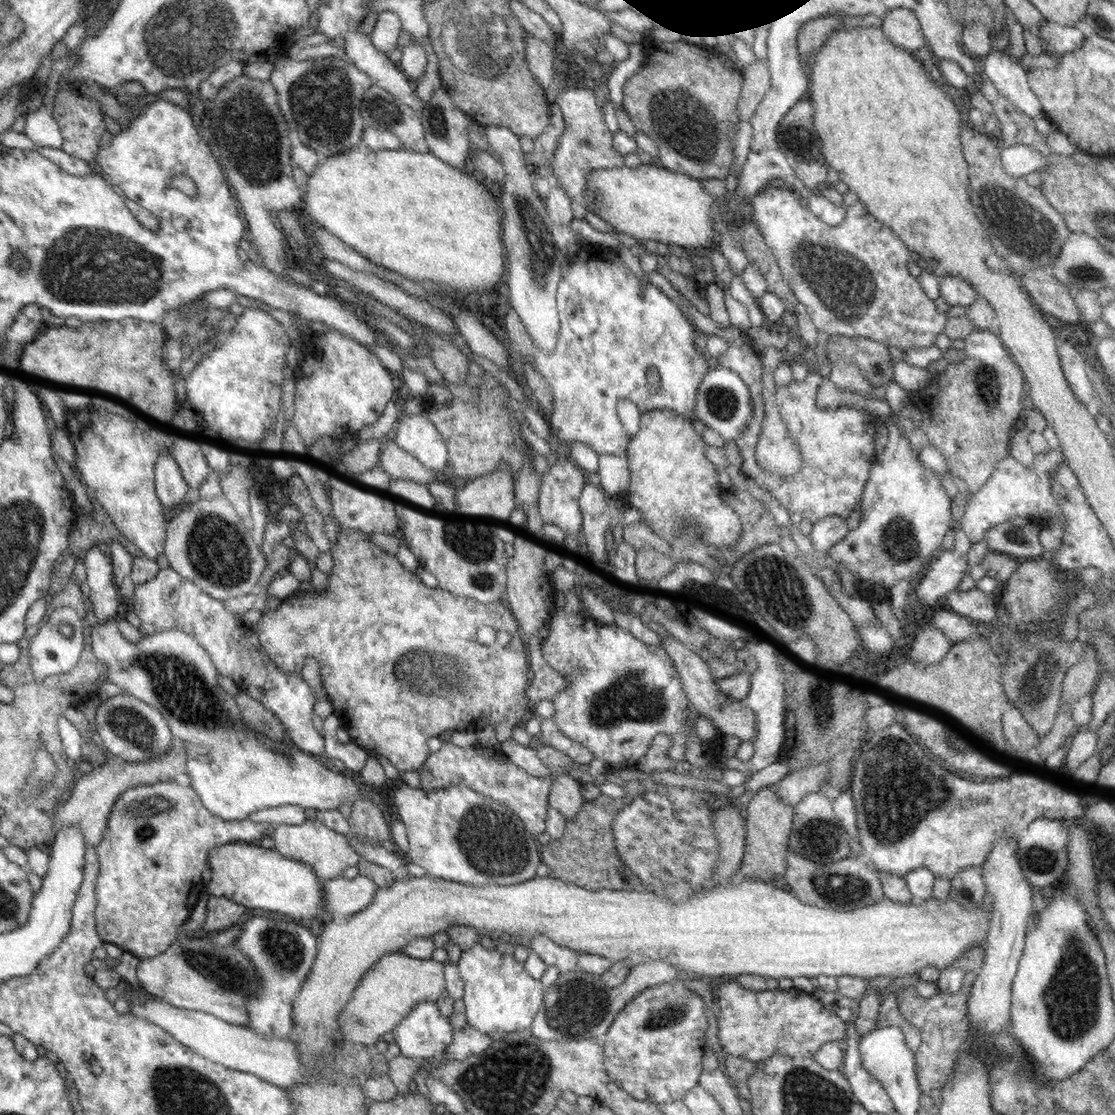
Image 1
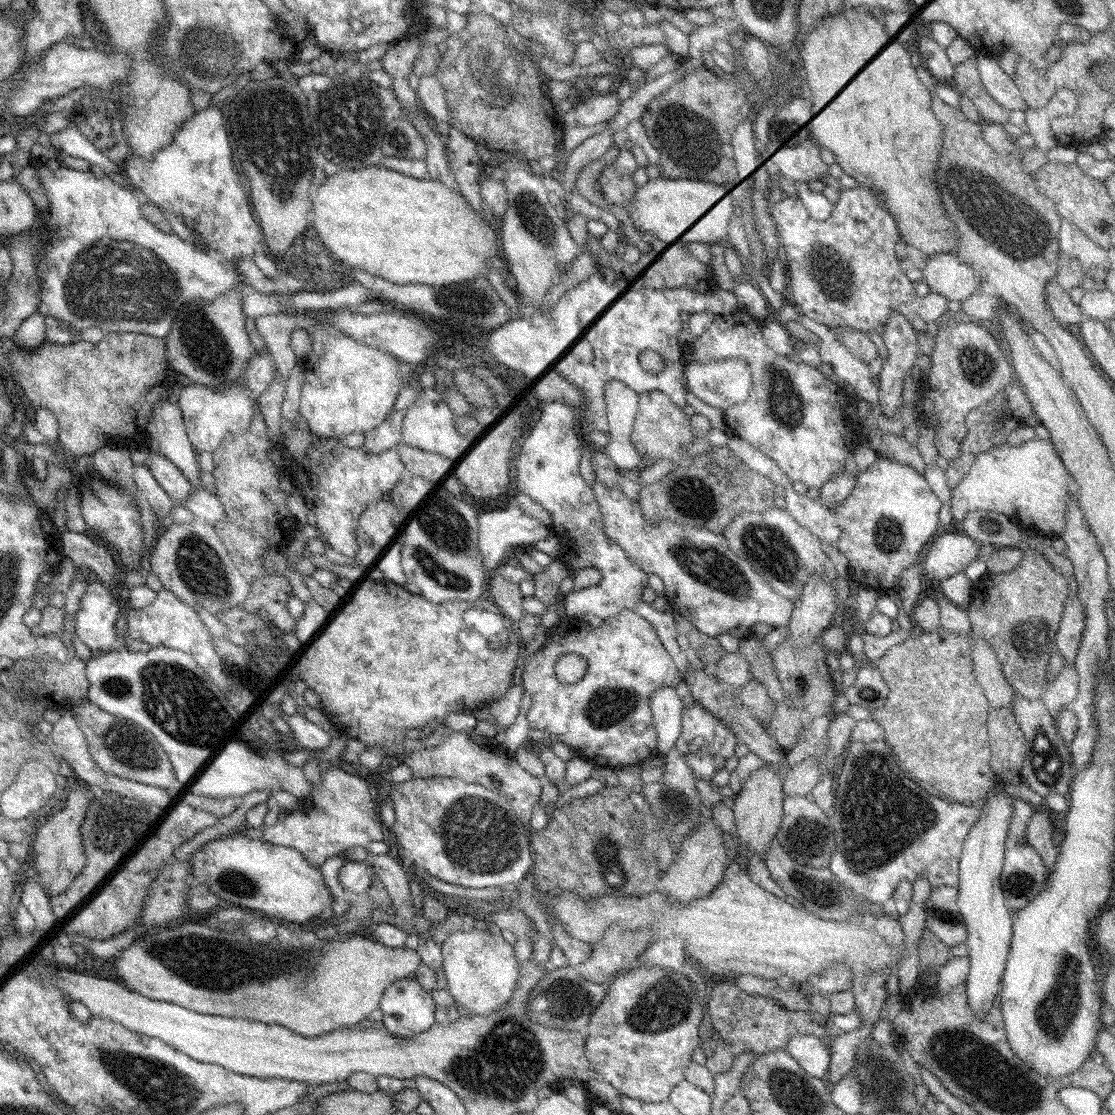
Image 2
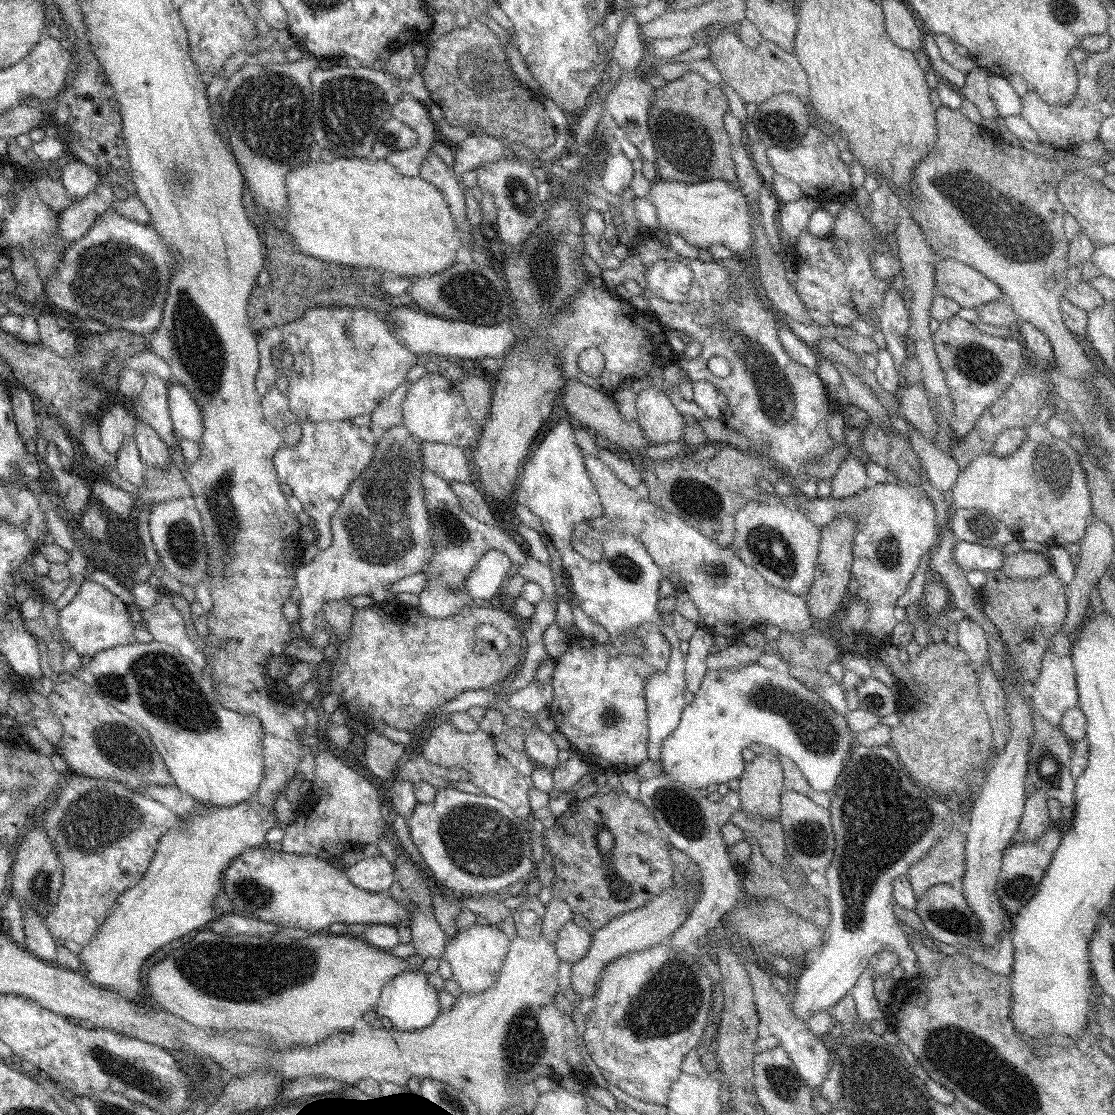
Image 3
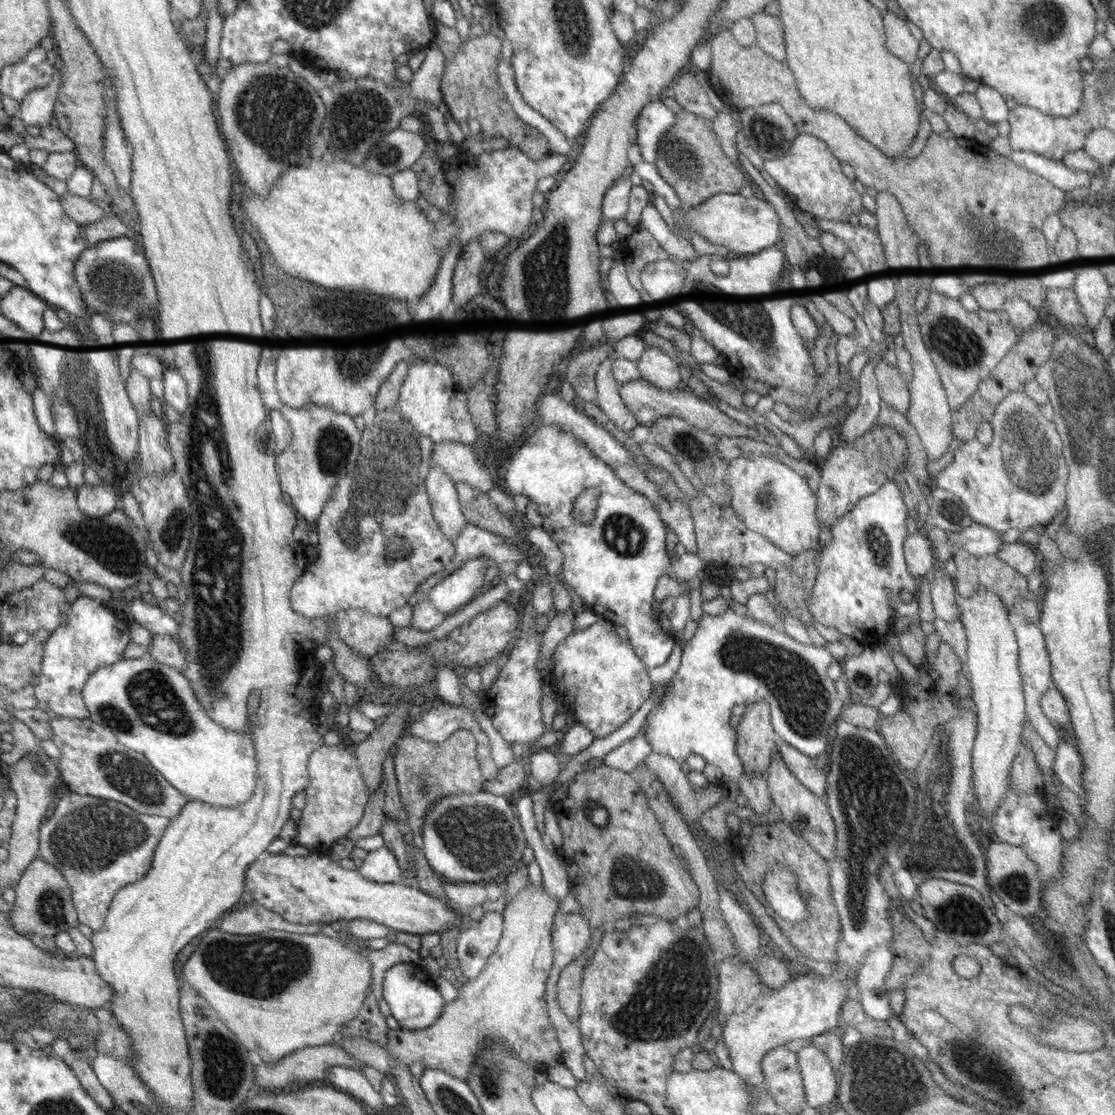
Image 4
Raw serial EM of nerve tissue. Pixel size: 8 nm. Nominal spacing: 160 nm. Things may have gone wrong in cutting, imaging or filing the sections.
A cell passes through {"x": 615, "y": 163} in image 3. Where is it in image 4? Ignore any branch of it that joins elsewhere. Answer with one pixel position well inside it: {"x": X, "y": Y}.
{"x": 615, "y": 207}

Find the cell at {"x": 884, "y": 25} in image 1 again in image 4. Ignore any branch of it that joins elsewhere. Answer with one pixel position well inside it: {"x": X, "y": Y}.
{"x": 899, "y": 40}

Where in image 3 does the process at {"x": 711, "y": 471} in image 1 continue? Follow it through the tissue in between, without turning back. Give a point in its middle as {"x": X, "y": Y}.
{"x": 657, "y": 415}

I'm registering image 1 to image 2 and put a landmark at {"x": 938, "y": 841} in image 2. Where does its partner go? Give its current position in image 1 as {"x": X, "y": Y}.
{"x": 959, "y": 822}

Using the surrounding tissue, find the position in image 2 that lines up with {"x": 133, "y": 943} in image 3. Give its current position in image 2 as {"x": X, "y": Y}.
{"x": 121, "y": 932}

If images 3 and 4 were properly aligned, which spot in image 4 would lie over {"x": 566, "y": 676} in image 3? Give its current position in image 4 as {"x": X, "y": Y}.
{"x": 563, "y": 651}

